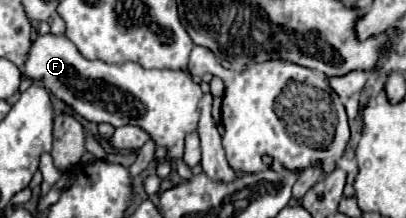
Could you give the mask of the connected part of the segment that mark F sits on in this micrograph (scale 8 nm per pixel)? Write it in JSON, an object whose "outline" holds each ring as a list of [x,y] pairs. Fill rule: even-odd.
{"outline":[[[39,35],[29,51],[25,63],[25,73],[37,85],[43,85],[53,95],[71,105],[81,117],[95,123],[139,125],[159,147],[169,147],[169,157],[175,157],[179,167],[179,177],[189,181],[191,169],[183,163],[183,141],[185,135],[197,129],[199,123],[199,101],[203,91],[193,83],[189,71],[149,71],[139,63],[107,65],[99,61],[89,61],[79,55],[77,47],[65,35]]]}

